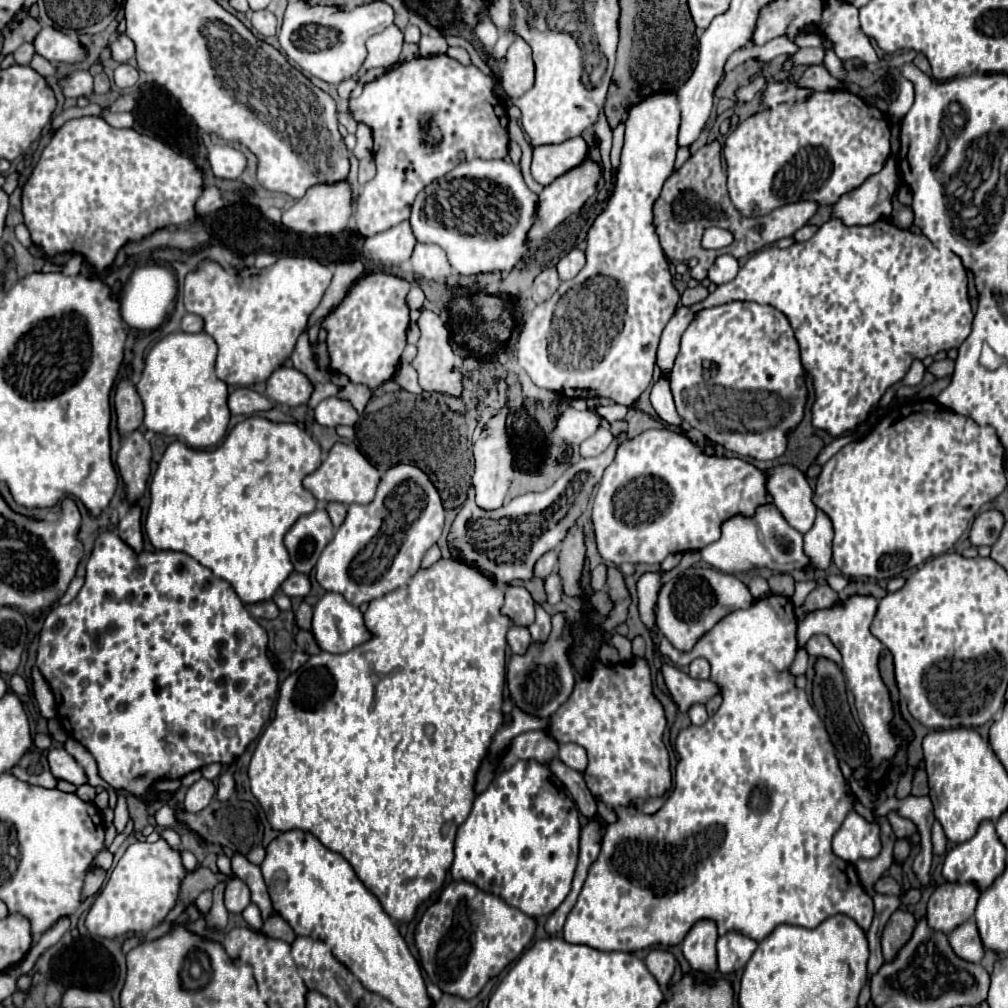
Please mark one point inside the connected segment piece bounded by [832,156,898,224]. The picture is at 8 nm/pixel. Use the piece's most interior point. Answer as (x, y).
(871, 201)

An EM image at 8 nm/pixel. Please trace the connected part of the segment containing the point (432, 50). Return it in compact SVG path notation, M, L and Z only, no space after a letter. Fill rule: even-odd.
M424 36L420 40L420 54L422 56L434 56L434 54L444 54L448 48L446 40L444 38L430 38L430 36Z

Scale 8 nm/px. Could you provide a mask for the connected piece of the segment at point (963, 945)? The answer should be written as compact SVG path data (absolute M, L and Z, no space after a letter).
M968 920L962 926L958 926L948 938L950 938L950 946L954 946L954 952L960 958L966 958L968 962L980 962L986 954L974 920Z

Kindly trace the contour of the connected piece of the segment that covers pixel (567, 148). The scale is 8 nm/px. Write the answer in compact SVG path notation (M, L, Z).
M580 136L578 138L570 138L566 142L560 142L560 144L536 146L536 148L532 148L532 178L536 182L540 182L542 186L546 186L554 178L558 178L560 174L570 170L570 166L578 166L578 162L582 162L586 156L588 156L588 144Z

